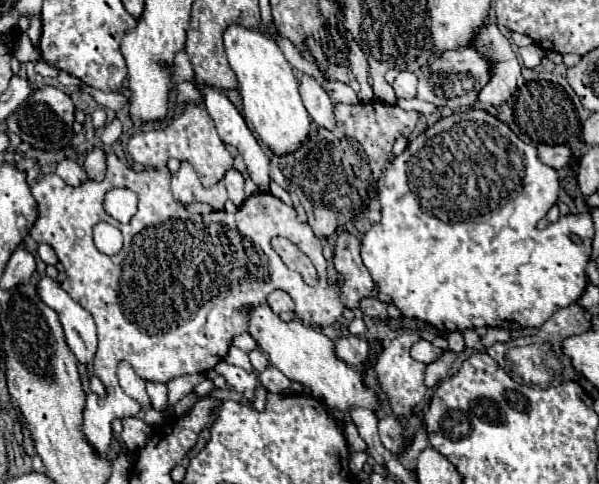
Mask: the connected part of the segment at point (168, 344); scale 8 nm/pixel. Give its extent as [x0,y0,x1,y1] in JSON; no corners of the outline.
[29,152,345,454]

